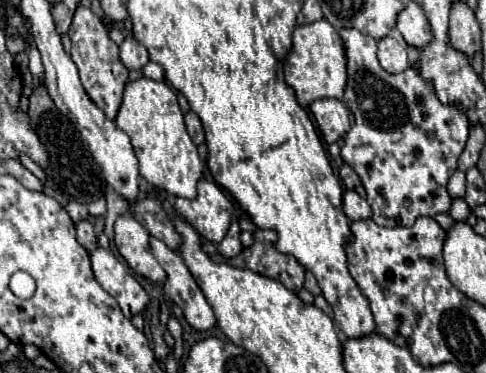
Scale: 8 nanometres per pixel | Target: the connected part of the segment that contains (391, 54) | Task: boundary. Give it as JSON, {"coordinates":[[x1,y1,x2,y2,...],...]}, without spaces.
{"coordinates":[[384,37,378,41,378,59,382,69,388,73,400,73,410,67,406,43,396,37]]}

